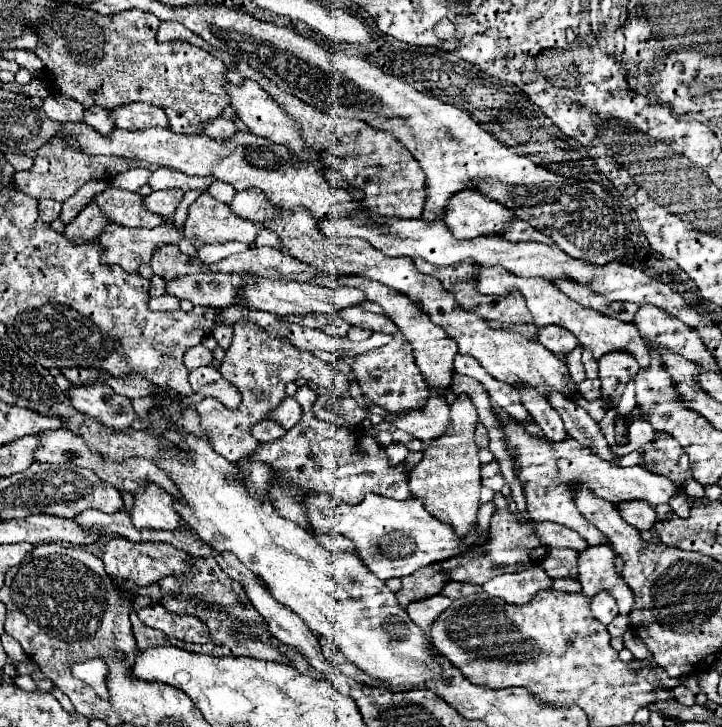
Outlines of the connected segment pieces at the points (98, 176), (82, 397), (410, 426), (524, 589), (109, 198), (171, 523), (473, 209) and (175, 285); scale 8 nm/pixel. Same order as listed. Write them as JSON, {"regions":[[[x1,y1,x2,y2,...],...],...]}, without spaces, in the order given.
{"regions":[[[54,136,54,140,48,140,36,154,34,166,26,172,16,172,14,174,14,184,16,190,20,190,24,194,36,200,42,198,52,198,58,202,64,202,66,198,70,198,72,194,76,194,80,190,80,186,84,186,88,180,104,180,104,182,112,182,112,178,120,172,130,170,128,160,126,158,114,158,114,156,88,156,82,150,74,150,64,136]],[[106,384,92,386,72,386,68,390,72,406,86,416,106,424,112,430,128,430,132,422,138,418,130,400,112,392]],[[430,396,422,410,408,410,402,418,390,414,390,420,396,428,412,434,424,444,432,444,450,430,450,406,442,404,442,396]],[[538,566,528,568,518,574,502,574,492,580,488,580,482,588,496,598,502,598,508,604,526,604,532,600,532,596,542,590,550,588,552,582,546,576,546,572]],[[108,186,102,194,98,194,96,202,106,212,106,216,120,226,156,228,158,224,166,222,166,218,150,212,142,204,142,196,136,192,126,192,126,190]],[[150,484,146,490,134,496,134,510,130,516,138,530,160,528,172,532,178,530,178,526,184,526,182,516,178,516,174,510,174,498,156,484]],[[466,188,466,192,456,192,448,200,442,222,454,238,476,238,502,232,510,218,512,212,506,206,482,196,476,188]],[[186,274,166,282,166,294,186,298,196,306,226,308,236,304,236,292,242,286,238,274]]]}

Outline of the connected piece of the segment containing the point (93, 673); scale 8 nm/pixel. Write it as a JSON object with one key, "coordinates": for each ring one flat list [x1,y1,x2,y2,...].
{"coordinates":[[92,658,84,662,74,662,72,664,72,676,86,682,100,698,108,700,108,666,102,658]]}

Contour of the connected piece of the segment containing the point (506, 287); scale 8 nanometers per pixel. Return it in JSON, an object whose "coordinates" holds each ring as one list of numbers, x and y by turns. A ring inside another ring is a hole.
{"coordinates":[[502,272,498,274,498,282,496,282,496,296,506,296,510,294,510,290,518,288,520,294,526,298,526,304,534,316,534,324,538,328,546,326,546,324,558,324,566,330,570,330,584,348,588,348,594,358,600,358,604,356,606,352,612,352,612,350,626,350,630,354,636,356,636,360,640,362,640,368,646,368,650,364,650,354,648,354,648,348,646,344,642,342,642,336,640,332,634,328,634,324,628,324,628,322,620,322,620,320,614,320,610,316,604,316,596,310,590,310,590,308,582,308,580,304,576,304,574,300,570,300,566,294,562,294,552,282,548,280,542,280,542,278,520,278,520,276,514,276,510,272]]}

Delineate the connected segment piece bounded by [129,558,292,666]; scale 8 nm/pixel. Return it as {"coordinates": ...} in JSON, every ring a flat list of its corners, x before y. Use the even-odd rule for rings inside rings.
{"coordinates":[[194,558,194,570,184,576,168,576,162,580,162,604,166,610,180,610,198,616,204,620,210,628,210,638,204,646,195,646,192,643,179,641,176,639,163,639,160,631,147,630,147,626,139,620,137,613,130,613,129,618,132,631,138,649,145,650,150,646,175,645,188,652,198,652,198,654,208,654,208,656,248,656,248,658,262,658,262,660,272,660,272,662,282,662,290,666,292,662,288,656,284,656,278,646,274,646,270,640,274,638,270,630,266,628,266,622,262,616,256,612,256,608,250,604,248,596,244,594,242,586,232,580,218,564,214,558]]}

